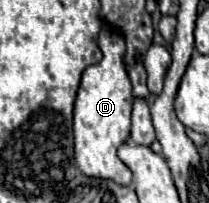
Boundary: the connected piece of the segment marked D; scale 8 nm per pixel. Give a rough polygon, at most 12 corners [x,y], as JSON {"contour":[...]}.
{"contour":[[102,24],[102,60],[74,102],[86,176],[130,184],[116,150],[130,136],[124,34]]}

